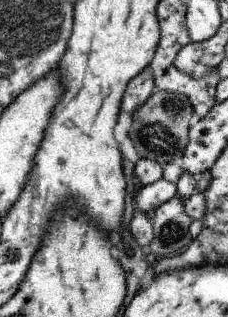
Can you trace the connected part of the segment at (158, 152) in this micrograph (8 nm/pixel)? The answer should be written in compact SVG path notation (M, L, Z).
M155 89L151 96L132 113L128 135L135 147L135 158L148 158L161 165L182 157L189 145L188 133L193 105L185 95Z

